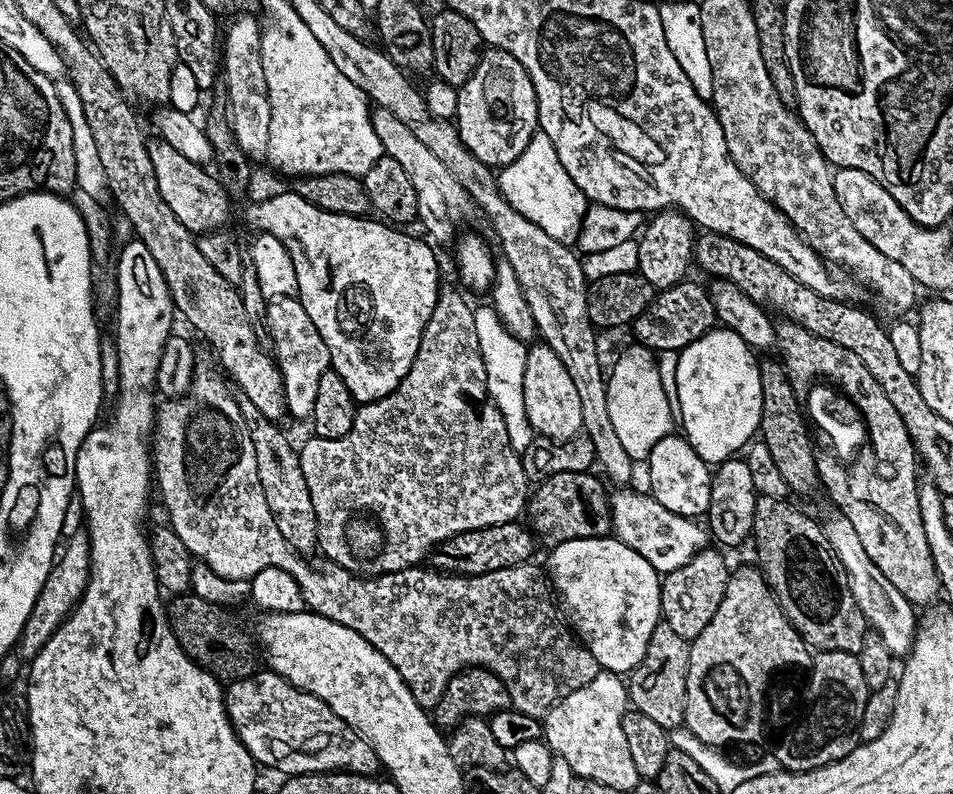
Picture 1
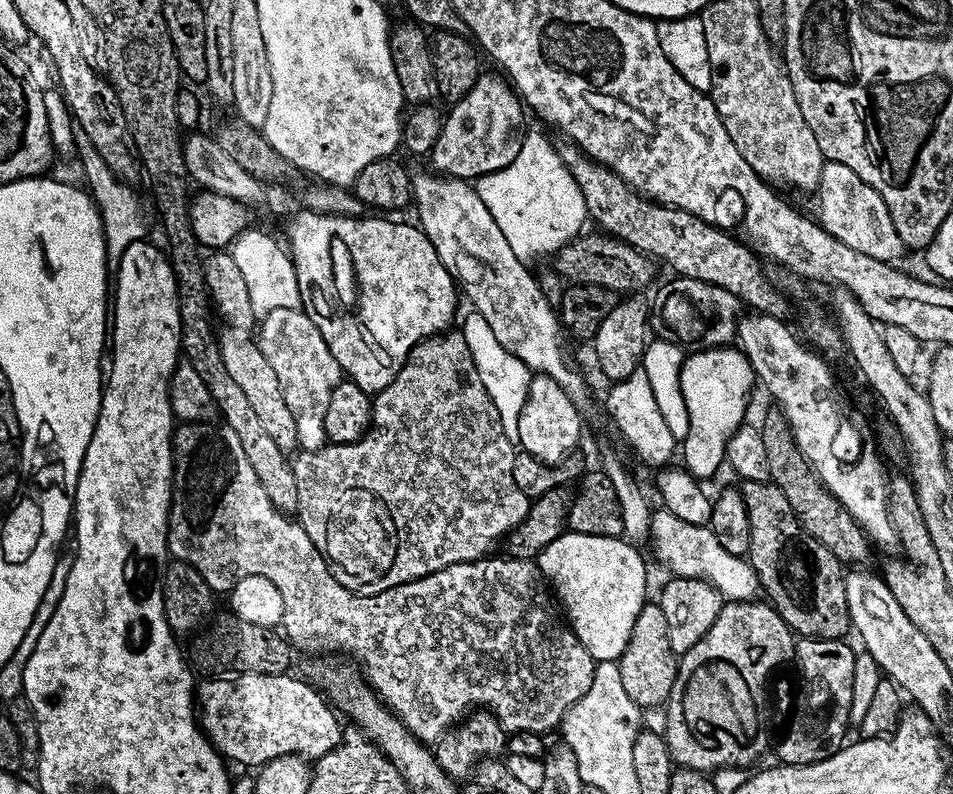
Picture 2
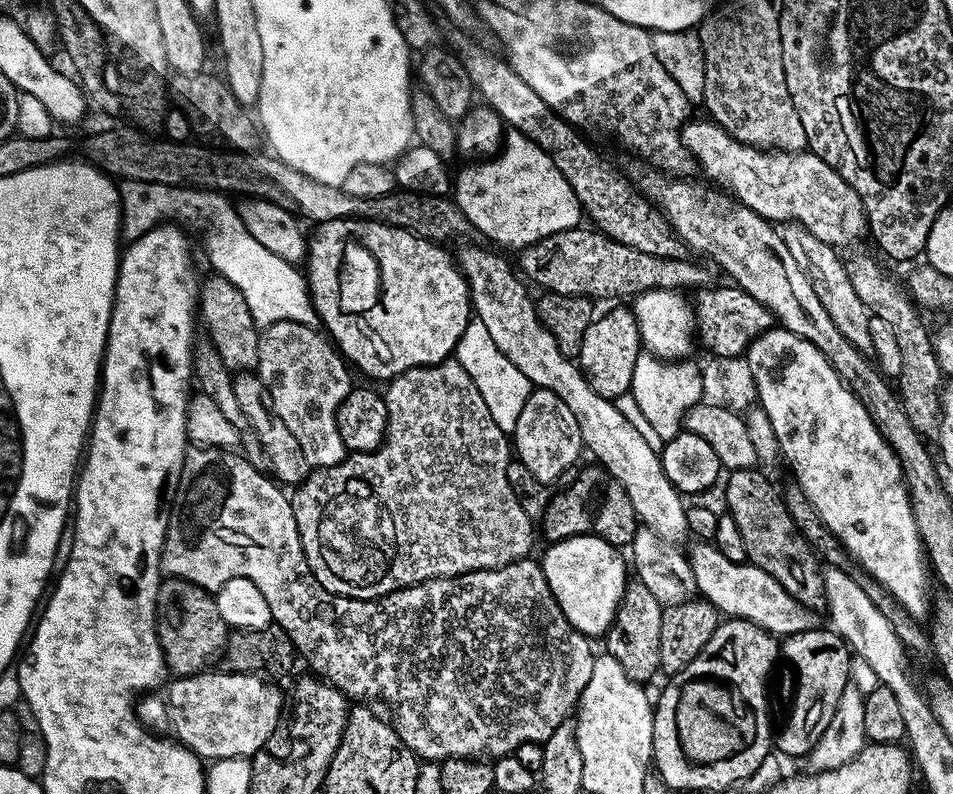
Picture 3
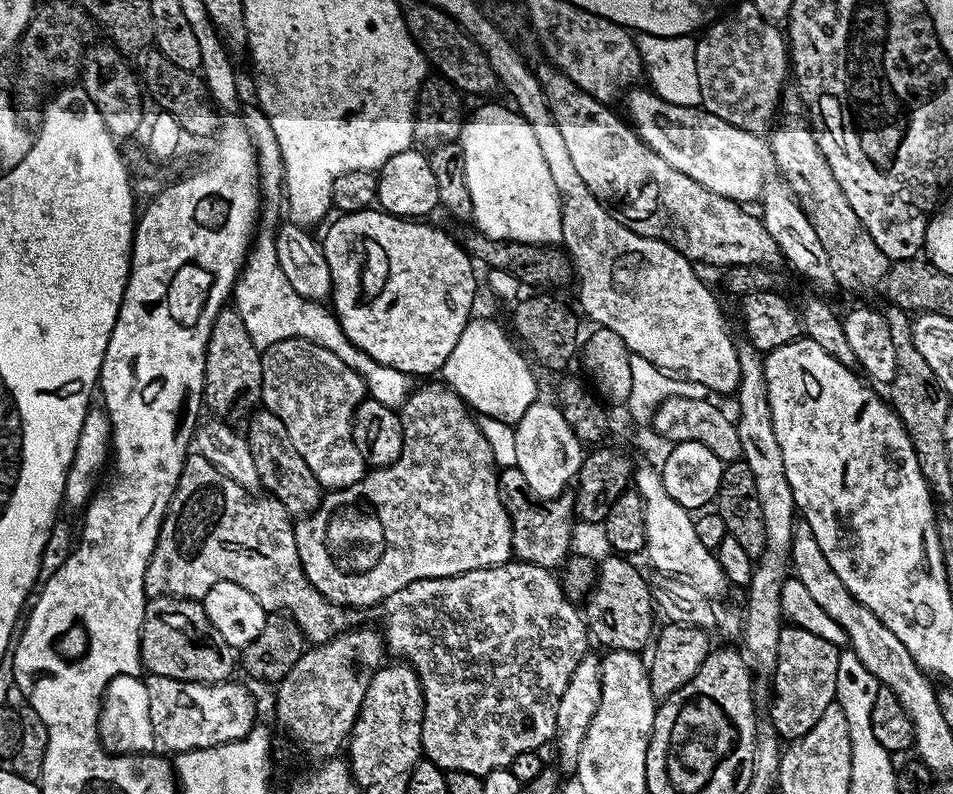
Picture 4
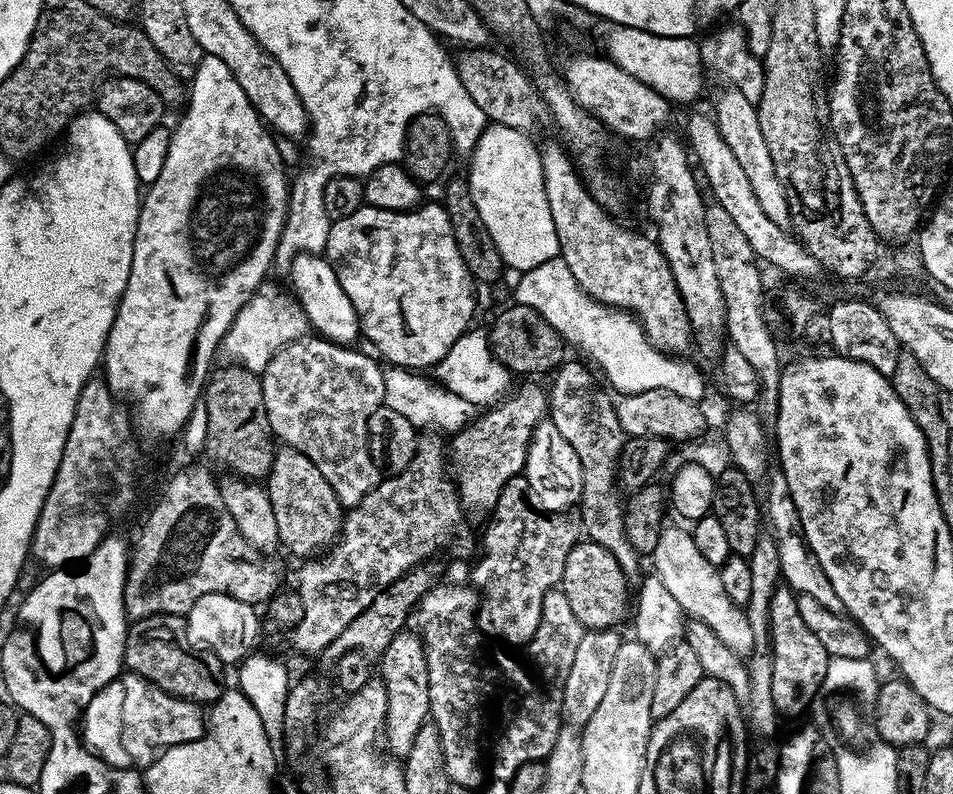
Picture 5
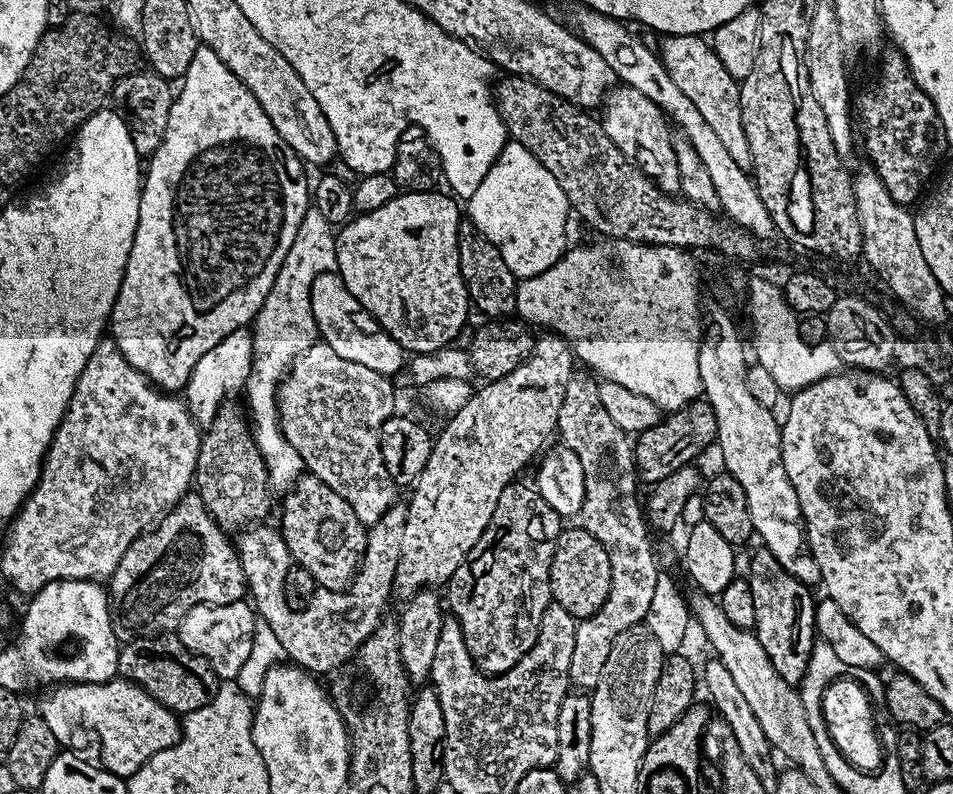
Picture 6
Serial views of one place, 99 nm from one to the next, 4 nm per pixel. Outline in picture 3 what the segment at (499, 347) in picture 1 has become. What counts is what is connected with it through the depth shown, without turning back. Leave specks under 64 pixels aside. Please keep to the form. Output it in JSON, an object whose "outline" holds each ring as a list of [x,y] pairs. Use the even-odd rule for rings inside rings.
{"outline":[[[469,319],[462,338],[456,344],[454,358],[463,366],[466,374],[474,378],[474,386],[478,386],[478,394],[482,394],[494,422],[498,422],[504,433],[515,433],[518,417],[522,415],[522,406],[526,406],[526,398],[534,385],[528,381],[526,374],[522,374],[522,370],[518,370],[518,366],[514,366],[514,362],[510,362],[510,358],[506,358],[506,354],[502,354],[502,350],[498,350],[498,346],[494,346],[490,330],[486,330],[480,320]]]}

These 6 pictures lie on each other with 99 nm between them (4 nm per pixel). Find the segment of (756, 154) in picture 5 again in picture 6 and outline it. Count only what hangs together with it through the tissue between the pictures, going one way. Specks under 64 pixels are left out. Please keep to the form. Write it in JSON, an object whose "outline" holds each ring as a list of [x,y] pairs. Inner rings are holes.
{"outline":[[[703,35],[699,36],[669,36],[658,45],[661,62],[664,63],[670,78],[683,94],[694,102],[695,109],[706,118],[711,129],[718,134],[727,151],[744,169],[752,168],[750,142],[746,142],[746,130],[742,126],[742,106],[740,105],[740,86],[730,70],[722,66],[716,51]]]}

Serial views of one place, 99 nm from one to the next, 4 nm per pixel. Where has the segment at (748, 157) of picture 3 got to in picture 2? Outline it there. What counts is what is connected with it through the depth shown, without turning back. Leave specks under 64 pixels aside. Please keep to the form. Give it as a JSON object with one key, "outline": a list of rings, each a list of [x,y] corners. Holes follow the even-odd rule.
{"outline":[[[831,162],[825,163],[820,175],[820,216],[818,223],[836,240],[842,241],[850,250],[858,250],[862,254],[870,254],[870,258],[899,261],[902,245],[898,238],[898,230],[894,230],[894,222],[890,218],[890,210],[886,202],[850,166],[842,166]]]}

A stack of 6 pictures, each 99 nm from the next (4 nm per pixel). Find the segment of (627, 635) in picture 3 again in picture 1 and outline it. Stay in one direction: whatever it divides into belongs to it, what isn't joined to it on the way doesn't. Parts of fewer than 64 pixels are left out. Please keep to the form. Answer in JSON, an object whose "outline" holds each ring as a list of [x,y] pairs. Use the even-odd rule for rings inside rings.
{"outline":[[[657,624],[646,650],[646,658],[627,677],[628,698],[637,713],[667,730],[675,730],[684,722],[684,699],[686,698],[686,678],[688,677],[689,641],[683,640],[670,626]]]}

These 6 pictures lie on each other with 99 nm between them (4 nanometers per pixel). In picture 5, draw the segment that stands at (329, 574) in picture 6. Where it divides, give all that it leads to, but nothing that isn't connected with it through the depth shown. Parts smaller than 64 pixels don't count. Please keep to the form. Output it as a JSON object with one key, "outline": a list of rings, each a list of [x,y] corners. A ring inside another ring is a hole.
{"outline":[[[280,446],[273,451],[272,465],[266,477],[266,491],[274,510],[280,544],[296,556],[312,558],[336,543],[345,509],[334,494],[330,482],[322,478],[322,470],[298,450]]]}

